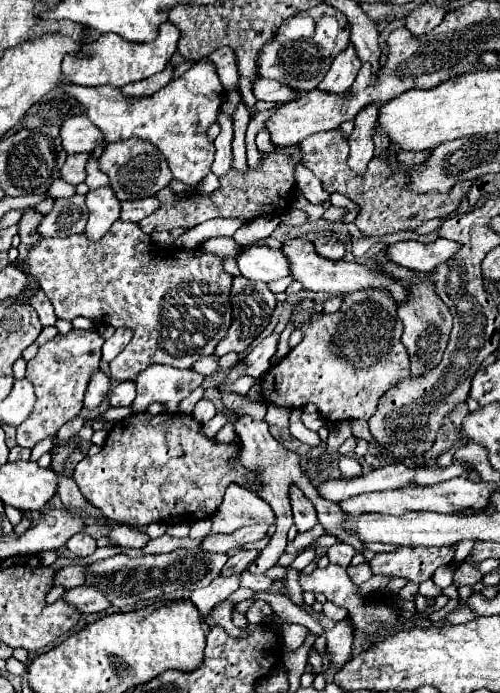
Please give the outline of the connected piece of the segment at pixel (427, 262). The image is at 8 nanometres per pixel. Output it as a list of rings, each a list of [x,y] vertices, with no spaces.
[[[439,237],[435,243],[417,243],[417,241],[399,241],[387,247],[387,257],[395,265],[429,273],[435,265],[445,263],[453,253],[457,253],[459,243]]]

